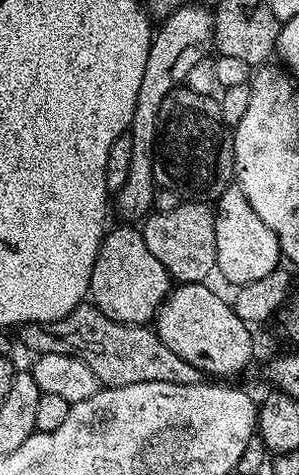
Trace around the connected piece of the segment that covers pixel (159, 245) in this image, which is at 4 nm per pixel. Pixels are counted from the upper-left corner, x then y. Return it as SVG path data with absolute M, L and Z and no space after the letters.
M178 202L175 208L158 211L151 211L141 225L144 246L148 246L160 261L160 266L168 270L171 281L178 284L203 283L208 270L216 265L215 209L206 202Z

